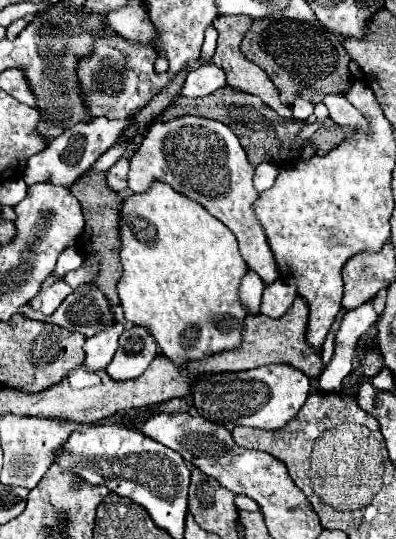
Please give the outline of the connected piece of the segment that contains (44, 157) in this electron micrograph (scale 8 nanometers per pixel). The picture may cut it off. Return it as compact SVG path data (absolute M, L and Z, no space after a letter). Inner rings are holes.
M93 118L91 124L75 124L67 128L61 136L57 136L43 152L31 156L27 160L27 168L23 174L25 182L51 182L57 186L71 188L75 180L79 180L91 166L93 162L107 152L125 130L129 130L135 124L133 118L123 118L123 120L109 120L109 118Z

